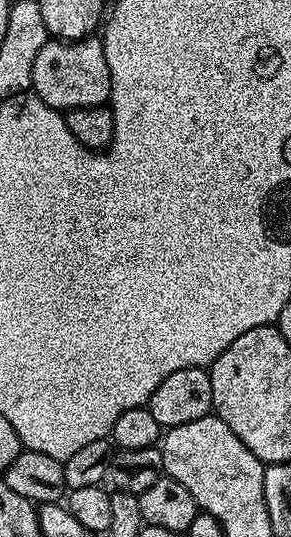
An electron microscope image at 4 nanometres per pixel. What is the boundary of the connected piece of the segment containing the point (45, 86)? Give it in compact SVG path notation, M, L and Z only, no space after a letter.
M96 35L84 40L49 38L35 57L30 82L31 91L58 110L105 104L111 94L111 70L107 70L104 43Z

